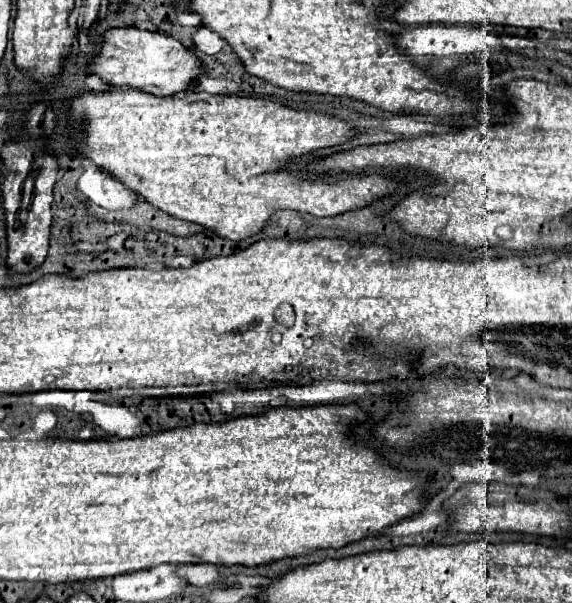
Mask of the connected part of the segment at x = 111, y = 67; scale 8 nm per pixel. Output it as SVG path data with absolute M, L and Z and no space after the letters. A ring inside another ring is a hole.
M115 28L105 34L103 52L93 58L91 72L117 88L139 88L153 96L173 96L197 82L203 70L201 60L173 36L141 28Z

